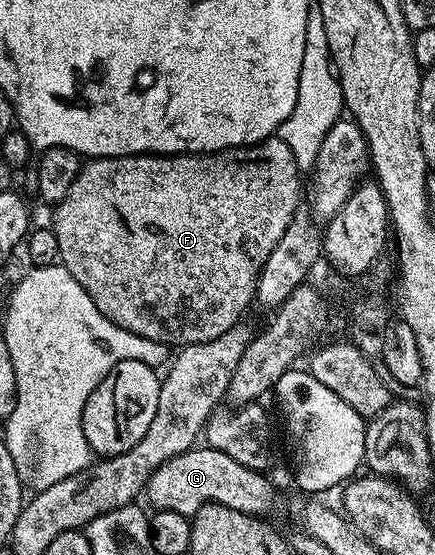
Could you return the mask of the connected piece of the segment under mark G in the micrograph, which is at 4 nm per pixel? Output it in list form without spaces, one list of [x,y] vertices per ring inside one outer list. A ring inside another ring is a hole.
[[[195,446],[160,466],[146,484],[144,500],[154,510],[176,510],[176,514],[193,517],[206,504],[223,504],[249,516],[270,518],[278,504],[278,492],[265,471],[249,468],[236,458],[228,458],[209,446]]]

